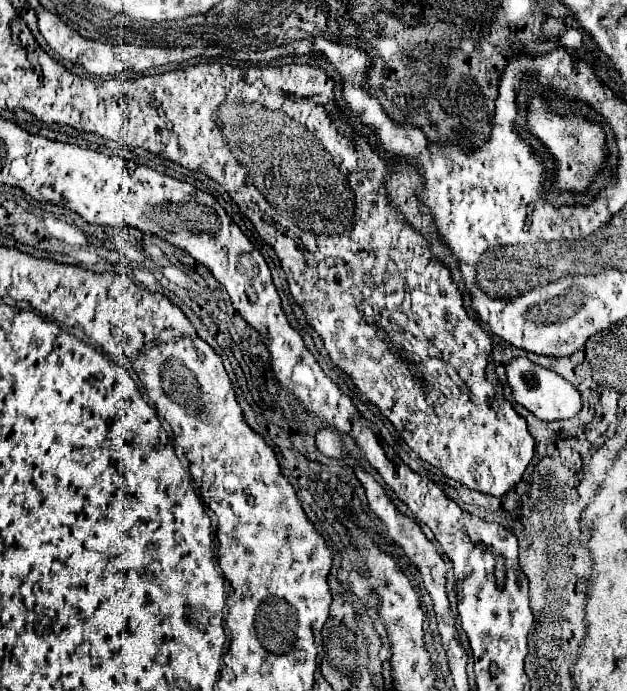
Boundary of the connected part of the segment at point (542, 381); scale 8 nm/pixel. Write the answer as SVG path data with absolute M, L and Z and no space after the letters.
M528 358L512 360L506 366L506 374L508 374L514 400L526 410L530 410L534 416L538 416L540 420L564 420L576 416L582 410L582 396L568 380L564 380L560 374L552 370L546 370L530 362Z

